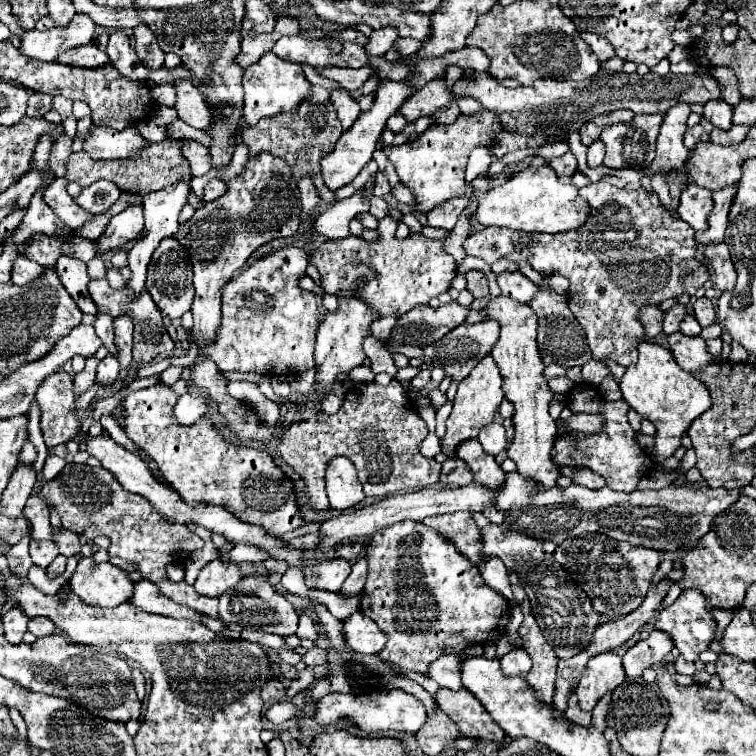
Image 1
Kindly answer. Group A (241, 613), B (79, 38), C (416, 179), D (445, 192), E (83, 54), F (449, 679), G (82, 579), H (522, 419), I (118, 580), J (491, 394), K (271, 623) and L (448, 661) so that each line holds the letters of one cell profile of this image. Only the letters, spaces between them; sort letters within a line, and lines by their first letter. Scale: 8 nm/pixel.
A K
B
C D
E
F L
G I
H
J

